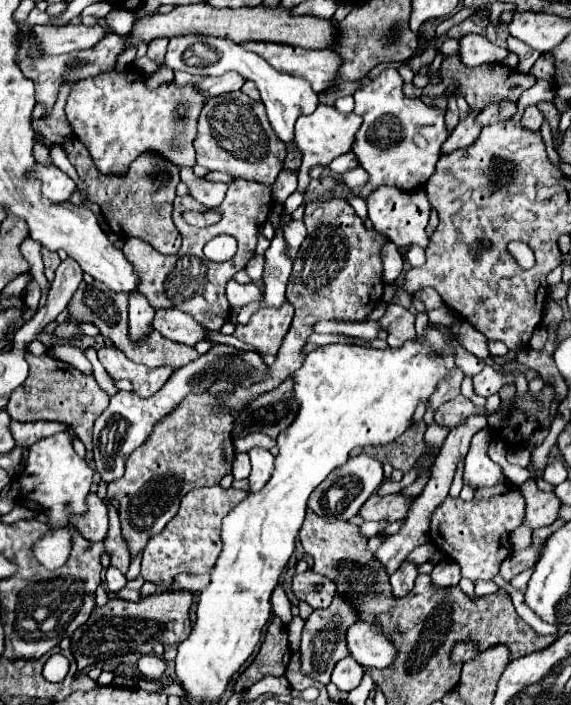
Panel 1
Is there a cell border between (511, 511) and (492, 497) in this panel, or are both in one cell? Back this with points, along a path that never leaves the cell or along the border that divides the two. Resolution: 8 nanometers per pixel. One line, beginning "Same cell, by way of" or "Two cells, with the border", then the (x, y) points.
Same cell, by way of (501, 505)

